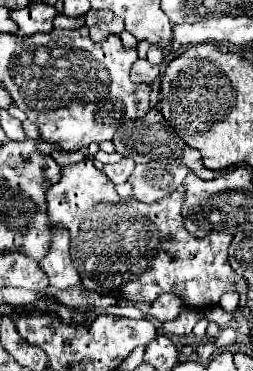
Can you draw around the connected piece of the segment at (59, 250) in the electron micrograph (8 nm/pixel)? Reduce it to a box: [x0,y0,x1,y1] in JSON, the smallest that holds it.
[40,228,80,290]

